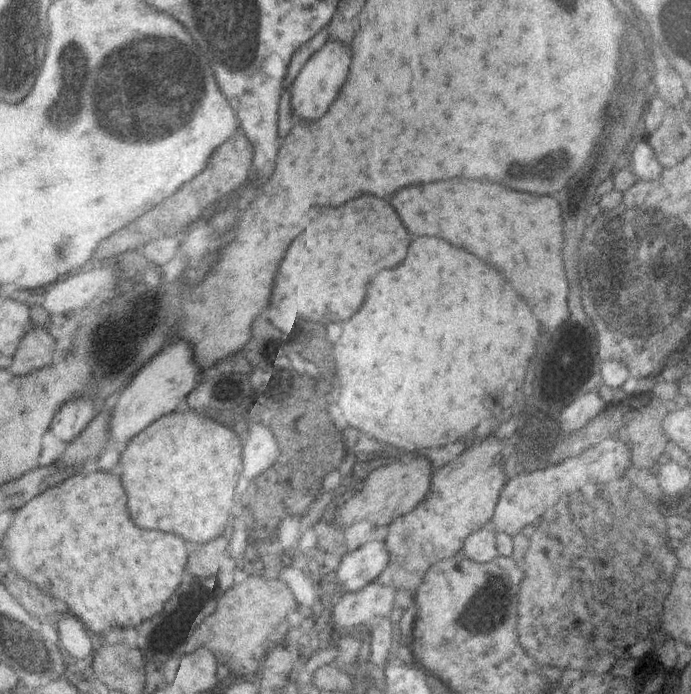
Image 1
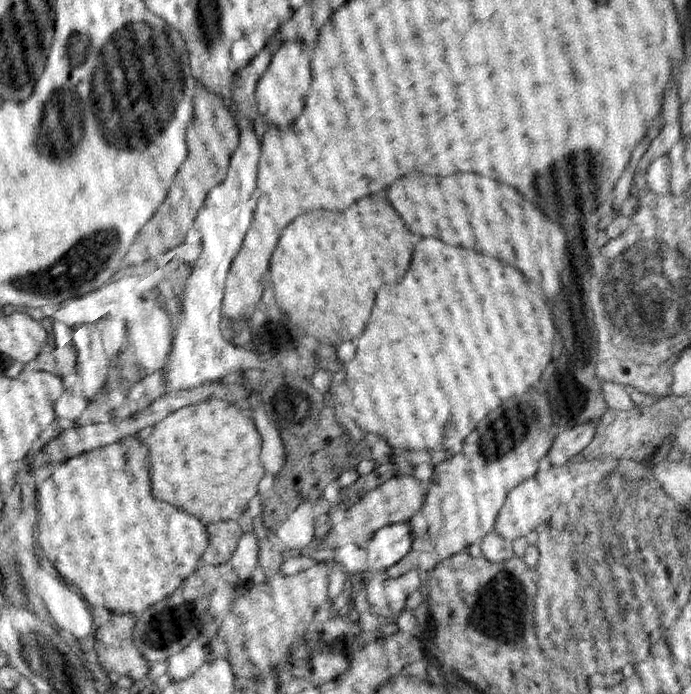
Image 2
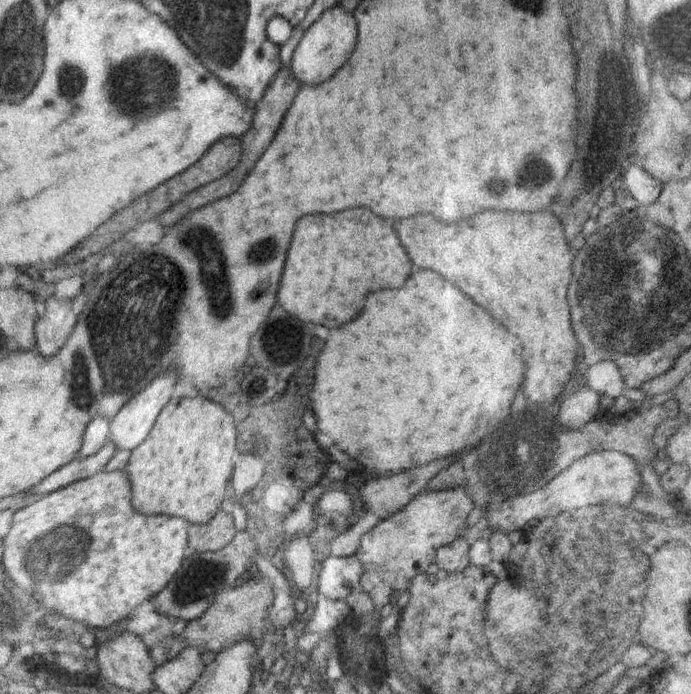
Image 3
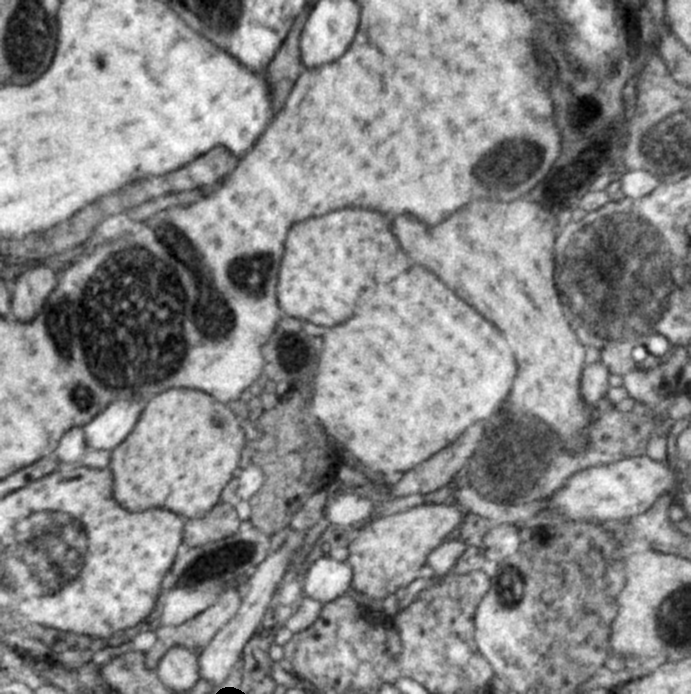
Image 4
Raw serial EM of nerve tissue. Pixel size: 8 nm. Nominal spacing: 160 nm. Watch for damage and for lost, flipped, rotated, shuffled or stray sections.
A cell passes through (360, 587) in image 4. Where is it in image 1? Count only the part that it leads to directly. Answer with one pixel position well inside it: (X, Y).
(464, 496)

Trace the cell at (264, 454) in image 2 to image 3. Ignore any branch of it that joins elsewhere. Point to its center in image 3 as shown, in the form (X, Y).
(248, 470)

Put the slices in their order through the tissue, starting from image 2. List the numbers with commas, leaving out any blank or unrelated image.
2, 1, 3, 4

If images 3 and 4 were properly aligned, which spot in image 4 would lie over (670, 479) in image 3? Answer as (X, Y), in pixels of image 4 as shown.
(681, 482)

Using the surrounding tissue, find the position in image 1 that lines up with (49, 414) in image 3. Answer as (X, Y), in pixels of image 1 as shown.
(13, 413)

